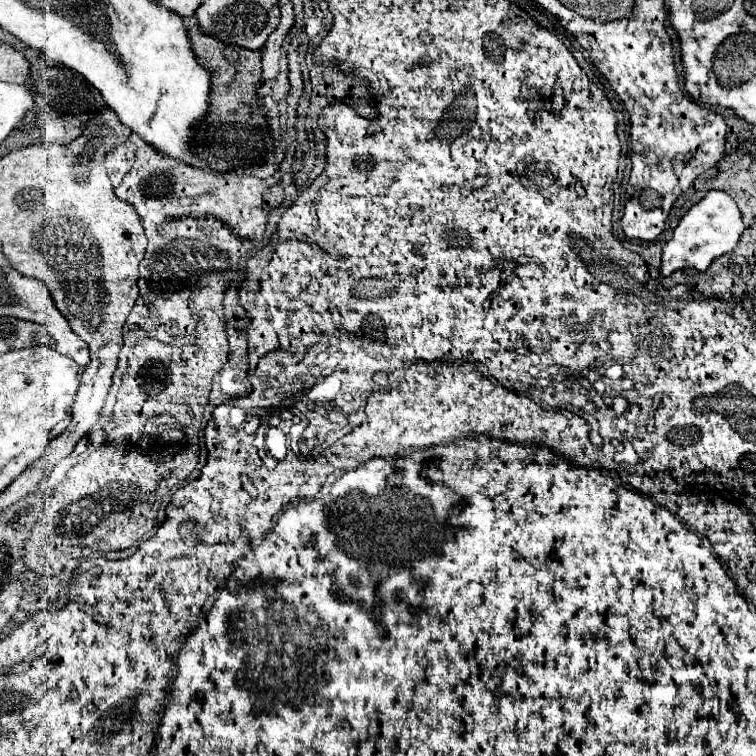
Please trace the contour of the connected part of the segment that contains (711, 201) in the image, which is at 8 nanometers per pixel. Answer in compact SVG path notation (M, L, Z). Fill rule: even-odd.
M709 190L707 196L695 206L691 206L691 210L681 218L679 226L673 232L673 238L665 244L661 274L669 276L679 268L697 268L701 272L707 270L707 266L715 258L735 250L743 230L745 230L743 216L735 200L723 190Z

